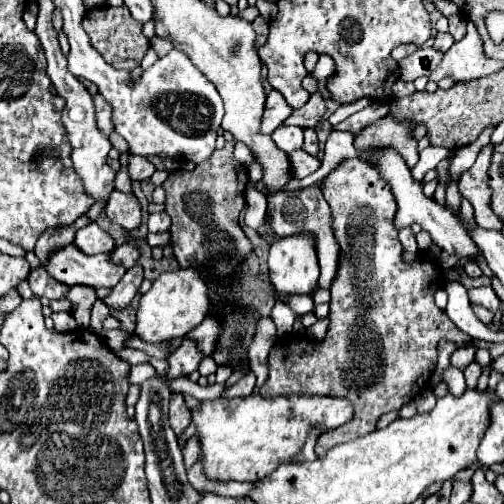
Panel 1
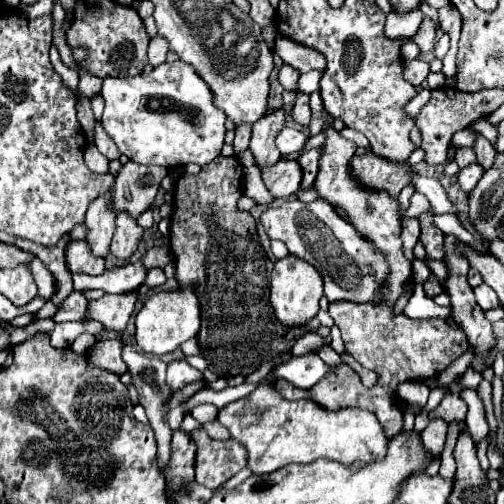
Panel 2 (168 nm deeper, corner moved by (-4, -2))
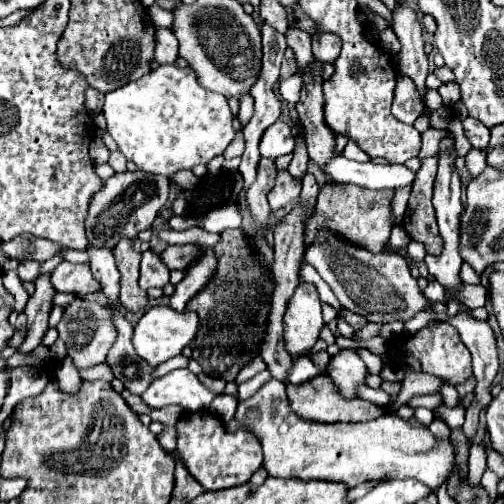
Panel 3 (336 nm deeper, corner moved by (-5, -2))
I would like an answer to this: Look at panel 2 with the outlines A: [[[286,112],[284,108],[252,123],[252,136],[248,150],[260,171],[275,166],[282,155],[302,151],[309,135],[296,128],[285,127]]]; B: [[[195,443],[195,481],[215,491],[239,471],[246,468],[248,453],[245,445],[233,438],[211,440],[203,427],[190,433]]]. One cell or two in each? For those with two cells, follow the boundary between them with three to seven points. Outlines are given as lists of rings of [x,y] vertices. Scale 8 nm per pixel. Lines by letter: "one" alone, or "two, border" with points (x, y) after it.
A: two, border (284, 127), (274, 138), (274, 145), (281, 155)
B: one

